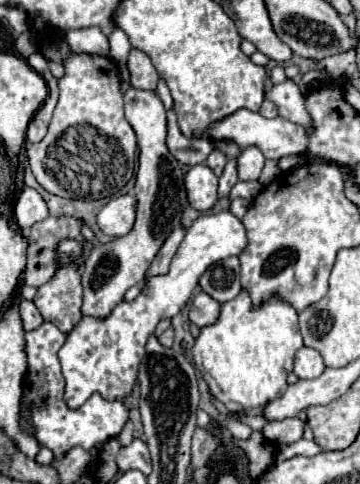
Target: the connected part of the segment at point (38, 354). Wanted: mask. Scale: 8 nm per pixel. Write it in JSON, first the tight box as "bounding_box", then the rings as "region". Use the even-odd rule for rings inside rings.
{"bounding_box":[19,323,129,459],"region":[[[43,323],[35,331],[25,333],[27,339],[27,359],[29,359],[29,371],[23,379],[23,399],[21,407],[27,407],[29,419],[21,413],[19,427],[23,433],[29,433],[33,429],[33,437],[41,441],[43,447],[51,449],[55,459],[63,459],[67,451],[73,447],[81,447],[85,451],[99,447],[111,437],[117,437],[129,419],[129,411],[121,401],[109,401],[103,399],[99,393],[93,393],[79,409],[69,409],[63,401],[65,393],[65,379],[61,375],[57,353],[65,343],[65,333],[61,333],[53,323]]]}

